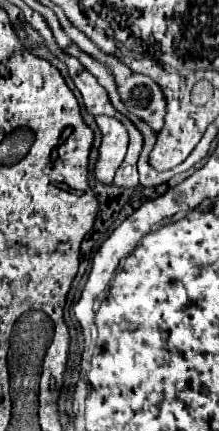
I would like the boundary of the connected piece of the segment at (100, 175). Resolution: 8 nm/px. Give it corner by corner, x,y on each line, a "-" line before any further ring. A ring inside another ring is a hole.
101,115
95,121
101,129
101,145
99,145
99,157
97,157
93,175
97,181
111,185
113,175
125,157
129,137
125,133
125,127
113,117

